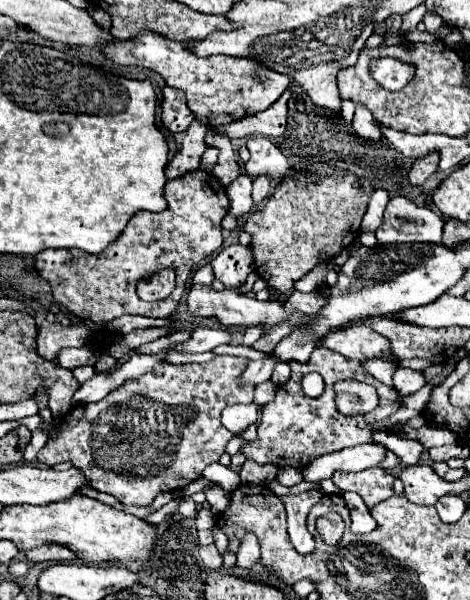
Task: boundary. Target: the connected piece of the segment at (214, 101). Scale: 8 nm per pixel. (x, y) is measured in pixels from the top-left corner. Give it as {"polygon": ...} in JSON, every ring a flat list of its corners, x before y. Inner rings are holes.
{"polygon":[[147,29,139,31,129,41,111,39,109,43,101,45,101,53,107,59,111,59,115,65,125,65,125,67,131,65,131,67,145,67,157,71,169,87,177,87,185,91,191,113,195,115,197,121,201,121,207,127,227,125,245,115,265,111,283,95,283,91,291,83,289,77,275,73,263,65,257,65,257,61,227,57,227,55,211,55,199,59,185,47,185,43,171,41]]}

